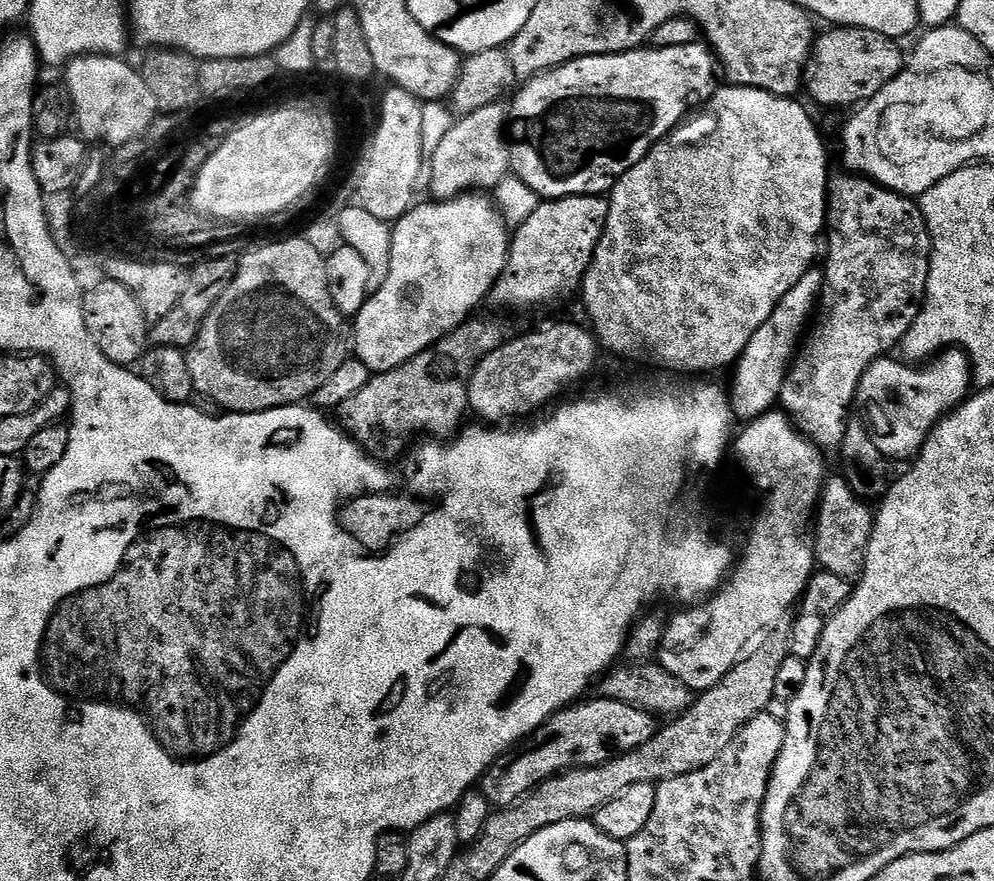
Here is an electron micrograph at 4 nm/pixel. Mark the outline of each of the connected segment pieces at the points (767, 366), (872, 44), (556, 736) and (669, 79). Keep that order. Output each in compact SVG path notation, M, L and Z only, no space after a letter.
M818 268L809 269L774 308L774 314L755 331L754 338L750 338L746 350L734 365L736 373L732 376L732 388L730 387L732 410L737 421L756 420L763 413L771 411L779 401L785 374L795 357L800 337L815 311L823 284L823 271Z
M833 27L812 45L812 59L806 69L806 93L816 104L824 108L848 108L874 98L882 86L886 86L904 69L906 52L888 36L874 30Z
M581 699L561 712L555 712L534 735L511 751L504 752L485 770L478 791L486 797L493 809L515 806L542 782L569 768L598 766L613 756L619 756L621 752L634 750L642 746L642 742L650 742L650 738L654 738L658 731L657 717L651 712L617 700L588 699Z
M704 42L672 45L665 48L641 46L632 48L629 52L615 52L605 56L579 56L577 60L571 60L570 63L563 64L560 68L552 68L549 72L534 76L523 85L524 89L520 93L517 91L511 97L512 105L509 103L506 108L506 120L510 125L511 144L508 149L508 167L511 175L517 180L526 182L526 186L530 186L530 190L534 190L536 195L544 200L561 200L567 196L604 196L611 193L616 181L623 178L631 168L638 166L638 162L646 158L648 151L685 119L683 116L687 114L688 108L696 108L699 104L707 105L711 101L718 88L716 76L718 80L717 57L713 49Z

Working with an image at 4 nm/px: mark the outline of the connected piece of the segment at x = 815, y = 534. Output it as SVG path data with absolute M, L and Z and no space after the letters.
M829 475L824 481L824 489L820 491L820 503L816 506L814 527L810 532L817 565L825 572L838 574L838 578L843 580L859 580L860 575L864 573L873 519L874 512L869 501L862 500L858 494L854 494L843 475Z

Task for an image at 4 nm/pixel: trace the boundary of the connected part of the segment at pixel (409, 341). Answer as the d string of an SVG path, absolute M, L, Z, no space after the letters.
M465 194L455 196L453 200L437 200L427 202L428 204L417 203L409 208L405 216L392 224L392 245L390 246L390 274L386 274L386 282L377 292L371 293L368 301L362 306L362 310L354 318L356 324L356 340L354 336L354 356L355 359L366 362L366 366L372 373L389 372L398 366L405 364L410 358L422 354L426 349L437 344L446 334L454 331L456 327L464 323L477 311L476 308L483 300L487 301L492 295L492 288L498 282L502 270L508 261L508 245L510 243L510 228L505 224L504 216L496 206L496 201L488 194Z

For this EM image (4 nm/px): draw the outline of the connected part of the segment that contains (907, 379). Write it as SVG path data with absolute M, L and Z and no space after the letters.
M960 350L939 353L935 359L923 365L924 372L919 372L916 369L919 367L911 363L899 364L892 359L875 360L862 374L860 388L856 391L858 412L860 408L859 415L867 424L878 450L893 461L907 461L919 453L933 428L952 409L959 408L968 399L974 381L970 361Z

